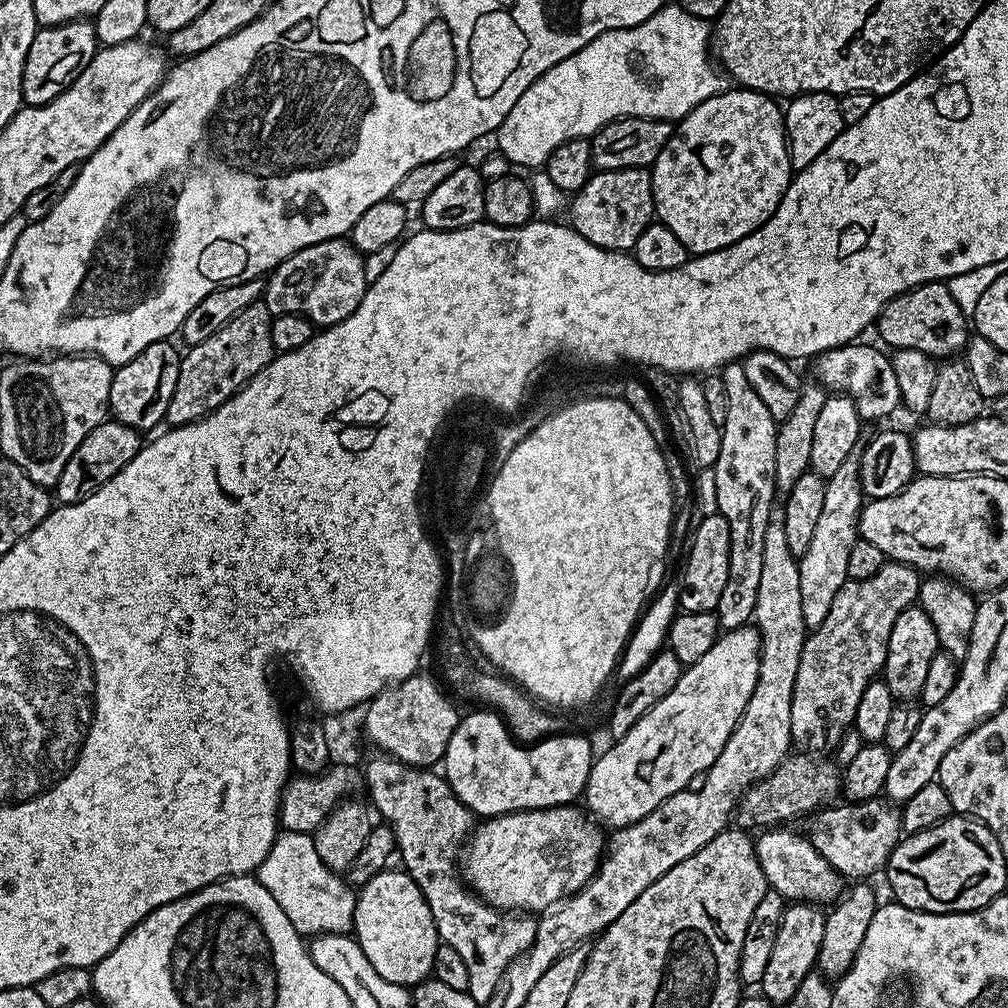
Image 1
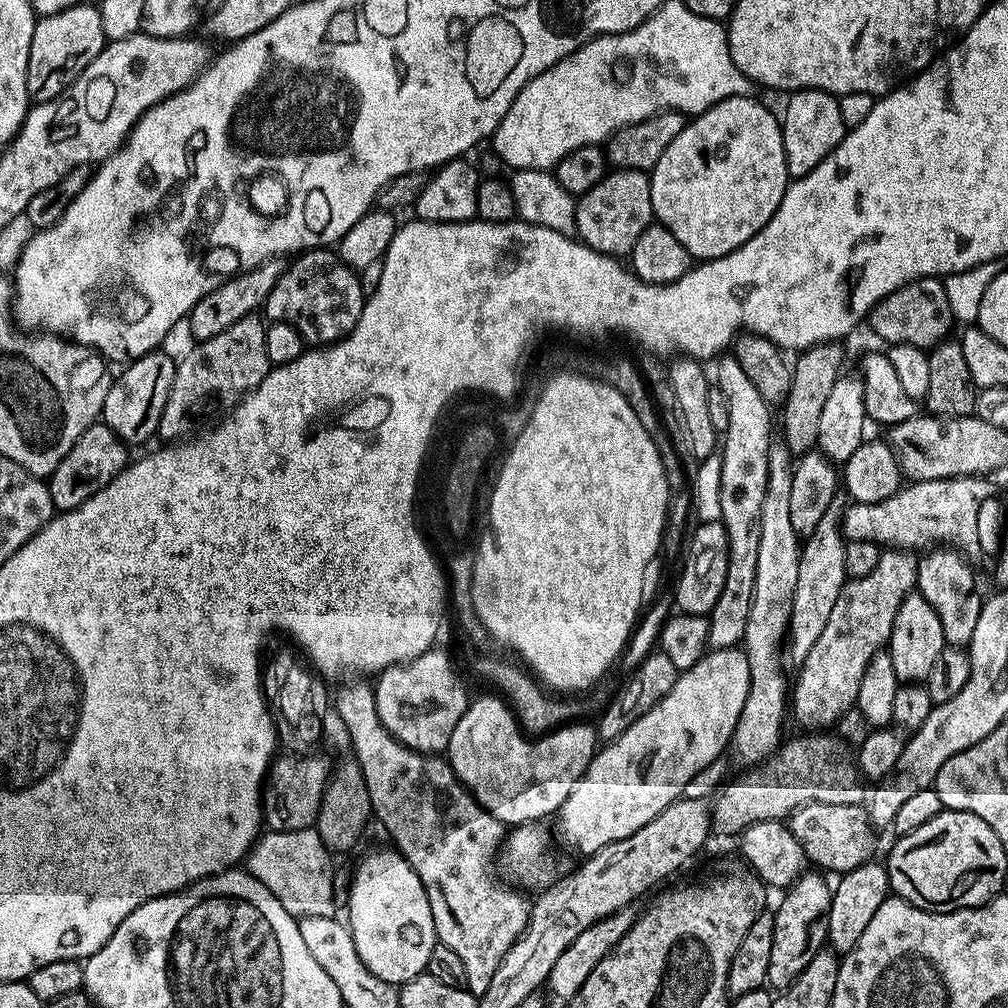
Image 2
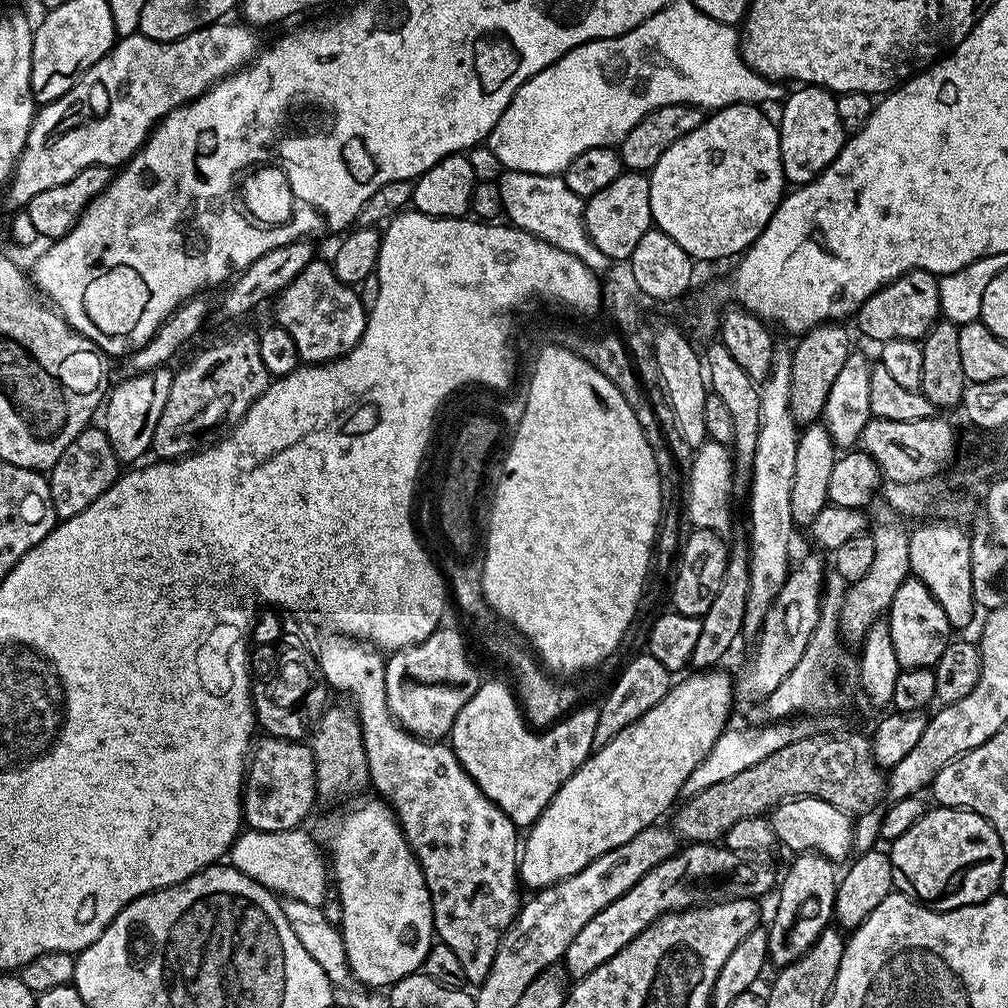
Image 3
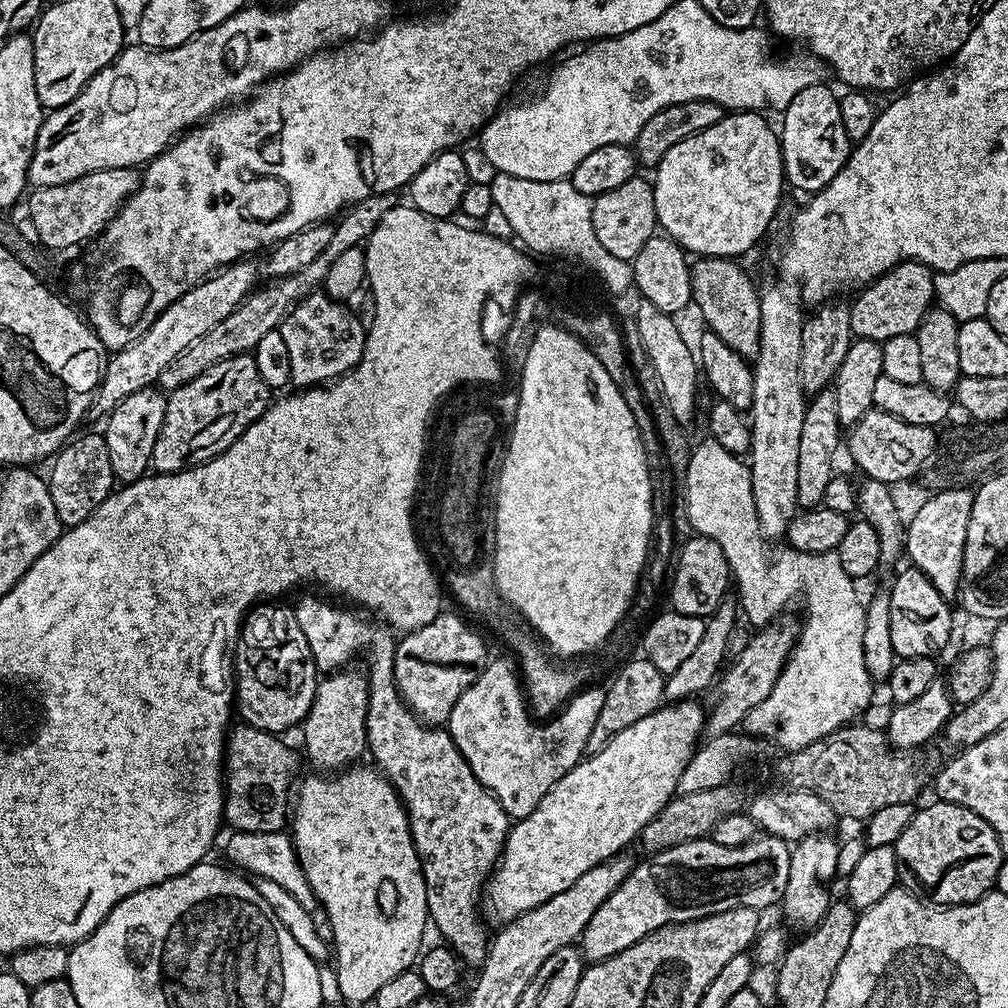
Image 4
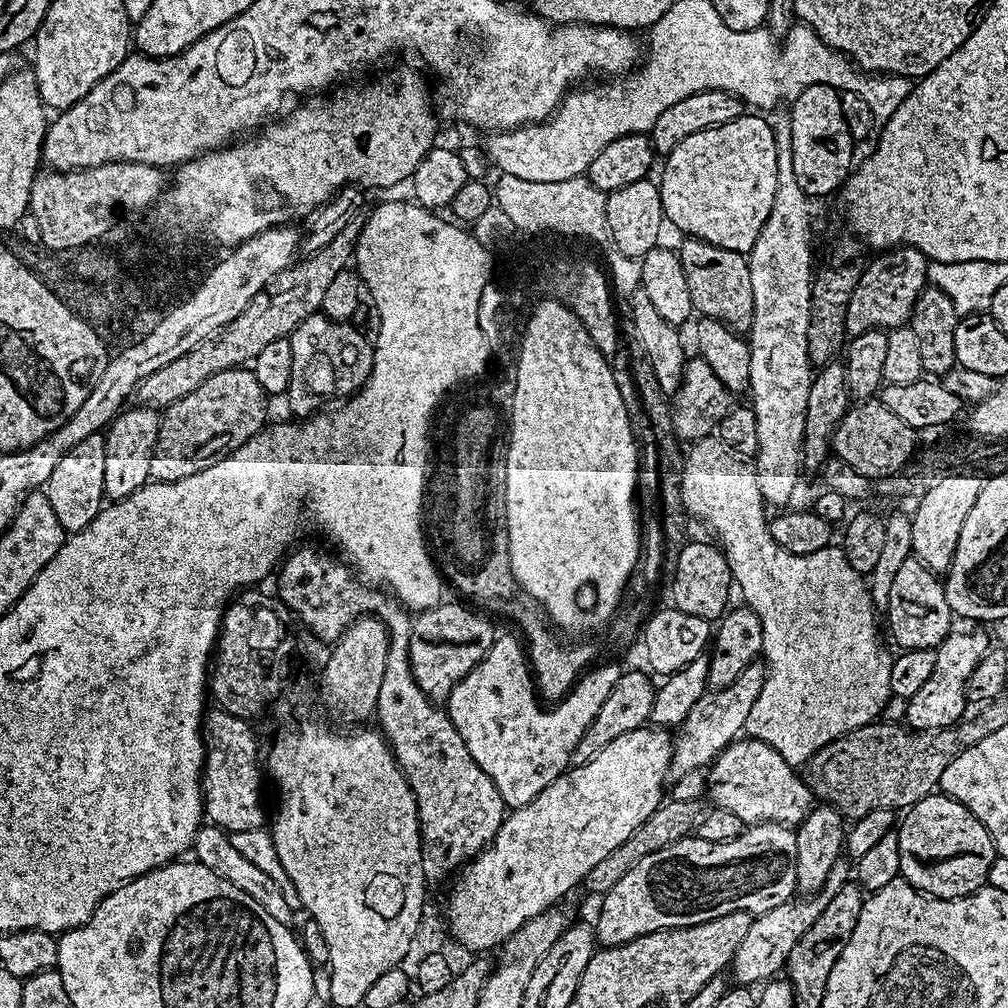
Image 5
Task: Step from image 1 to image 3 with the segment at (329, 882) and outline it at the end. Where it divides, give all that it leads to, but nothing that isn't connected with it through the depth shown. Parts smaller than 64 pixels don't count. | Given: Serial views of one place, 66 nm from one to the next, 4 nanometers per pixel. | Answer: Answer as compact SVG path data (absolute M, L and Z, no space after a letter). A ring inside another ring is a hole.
M299 828L294 831L241 831L229 849L229 863L231 867L246 874L275 895L305 902L308 906L320 906L328 887L328 868L313 838L305 830Z

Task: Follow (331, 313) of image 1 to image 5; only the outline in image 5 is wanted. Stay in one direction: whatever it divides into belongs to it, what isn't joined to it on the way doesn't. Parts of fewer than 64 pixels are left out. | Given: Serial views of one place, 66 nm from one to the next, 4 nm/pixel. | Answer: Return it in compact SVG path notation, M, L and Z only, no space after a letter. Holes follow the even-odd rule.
M323 314L310 316L292 331L292 335L287 337L290 342L290 355L294 357L294 366L290 370L290 382L286 393L288 408L293 412L293 417L307 418L317 411L319 404L324 404L327 400L332 400L335 396L347 398L360 391L368 380L368 375L372 369L373 345L360 328L355 328L355 323L343 320L331 320Z

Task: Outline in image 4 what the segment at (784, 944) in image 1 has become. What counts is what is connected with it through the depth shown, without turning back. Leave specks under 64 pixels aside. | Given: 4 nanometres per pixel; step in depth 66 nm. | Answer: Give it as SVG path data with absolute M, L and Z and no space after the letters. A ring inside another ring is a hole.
M817 834L795 841L790 854L790 882L786 882L786 894L782 901L783 923L789 929L811 930L826 914L830 895L828 896L828 888L824 884L837 879L839 849L837 837L832 837L832 834Z

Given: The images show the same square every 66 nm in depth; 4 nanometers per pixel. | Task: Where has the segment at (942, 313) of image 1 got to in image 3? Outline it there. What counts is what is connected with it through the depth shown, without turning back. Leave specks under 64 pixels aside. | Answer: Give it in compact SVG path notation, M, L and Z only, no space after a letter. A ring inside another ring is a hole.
M915 268L912 272L900 276L892 283L879 288L856 311L854 323L860 327L864 336L869 336L875 342L885 340L923 341L926 333L941 319L939 300L939 279L931 272L923 272Z

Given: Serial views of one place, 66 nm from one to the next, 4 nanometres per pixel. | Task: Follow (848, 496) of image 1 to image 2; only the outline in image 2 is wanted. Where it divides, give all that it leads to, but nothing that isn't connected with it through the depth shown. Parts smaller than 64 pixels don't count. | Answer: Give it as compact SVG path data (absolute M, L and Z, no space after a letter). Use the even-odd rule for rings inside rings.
M834 506L822 514L822 522L818 522L818 530L810 534L800 549L798 562L798 584L794 586L792 609L788 619L788 635L786 637L786 660L795 666L803 665L810 654L814 642L822 635L826 621L830 618L830 610L834 610L834 602L838 602L838 594L844 588L844 546L845 536L841 532L841 509Z

